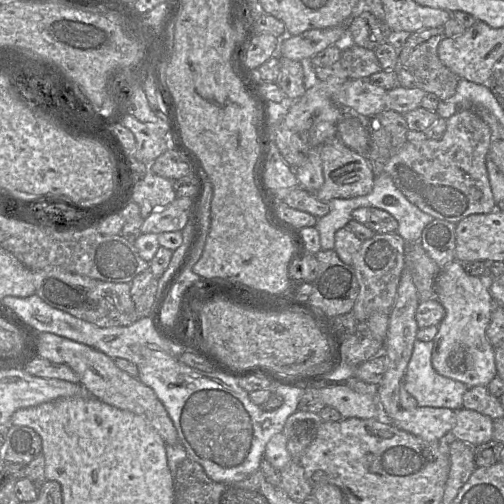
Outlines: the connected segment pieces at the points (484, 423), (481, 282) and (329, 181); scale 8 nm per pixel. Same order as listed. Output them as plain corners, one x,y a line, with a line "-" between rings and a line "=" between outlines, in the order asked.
461,408
456,412
456,422
449,438
464,441
472,446
493,440
494,420
474,410
=
454,260
443,268
435,284
435,297
445,308
446,314
438,325
438,333
433,340
432,366
434,370
447,378
464,383
466,386
486,386
497,376
495,364
495,348
486,336
494,307
494,300
490,294
485,278
471,276
464,270
464,264
=
337,137
320,147
324,183
314,196
324,202
349,199
369,194
374,186
373,171
365,155
346,147

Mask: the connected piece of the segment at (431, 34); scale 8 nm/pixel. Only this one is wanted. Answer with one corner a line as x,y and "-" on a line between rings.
444,27
421,30
410,34
403,47
399,50
399,67
406,69
414,76
419,88
427,94
436,95
440,101
445,101
455,94
460,80
438,57
438,45
445,37

